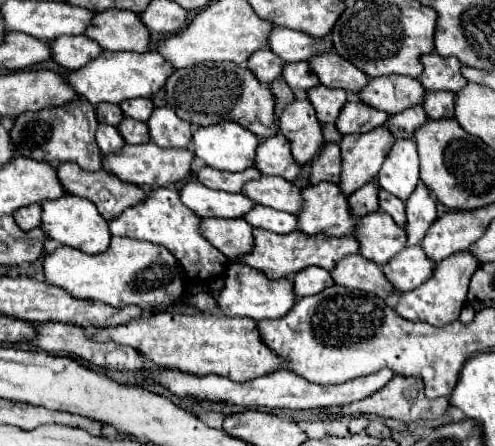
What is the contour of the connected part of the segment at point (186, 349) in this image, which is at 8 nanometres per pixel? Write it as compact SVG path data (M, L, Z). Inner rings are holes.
M161 312L151 318L133 320L131 324L115 328L97 328L93 334L97 336L97 340L113 340L117 344L137 348L139 352L145 354L147 360L155 362L157 366L177 368L185 374L195 376L217 374L233 382L245 382L289 366L283 356L277 356L261 340L255 320L237 316L235 318L223 314L187 316L177 312Z

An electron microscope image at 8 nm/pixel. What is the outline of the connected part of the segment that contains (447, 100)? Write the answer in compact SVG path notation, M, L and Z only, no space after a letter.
M427 92L423 100L423 108L429 118L453 118L455 108L455 92Z

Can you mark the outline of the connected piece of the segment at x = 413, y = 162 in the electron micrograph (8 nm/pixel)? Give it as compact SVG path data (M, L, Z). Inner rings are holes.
M395 140L379 170L379 186L393 196L407 200L419 184L419 156L413 140Z

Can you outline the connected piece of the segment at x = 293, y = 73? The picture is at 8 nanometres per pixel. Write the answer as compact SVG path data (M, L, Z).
M295 62L283 66L283 80L295 90L295 92L309 92L313 86L319 86L321 82L317 76L313 76L307 62Z

